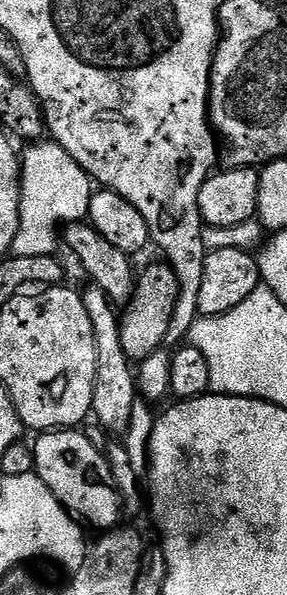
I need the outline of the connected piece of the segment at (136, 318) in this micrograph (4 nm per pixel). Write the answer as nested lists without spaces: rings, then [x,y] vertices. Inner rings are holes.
[[[158,261],[145,272],[136,276],[137,284],[133,290],[131,301],[120,312],[121,340],[123,353],[131,361],[142,361],[151,357],[157,350],[166,346],[165,339],[170,338],[171,317],[175,313],[175,305],[179,301],[179,279],[169,268],[168,263]]]

